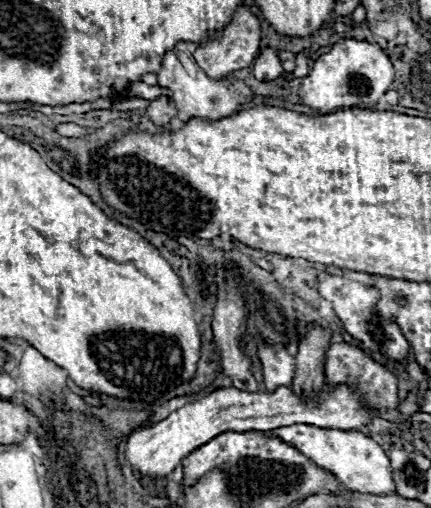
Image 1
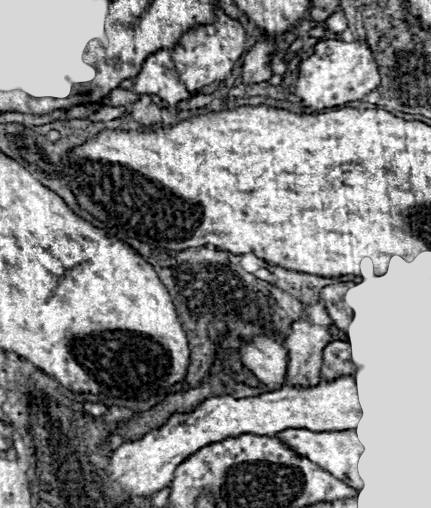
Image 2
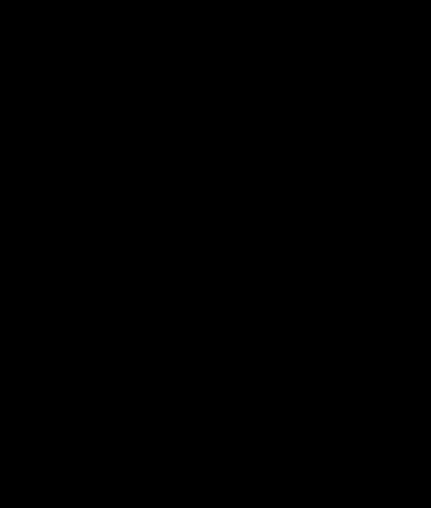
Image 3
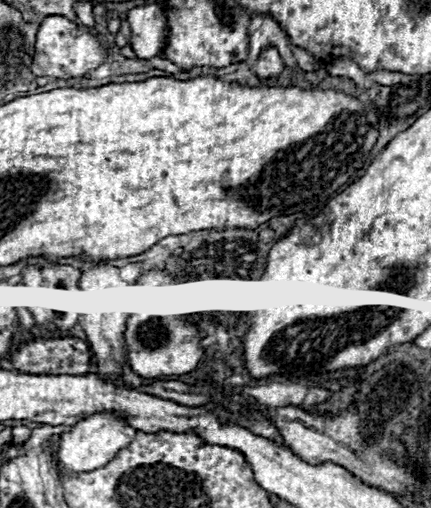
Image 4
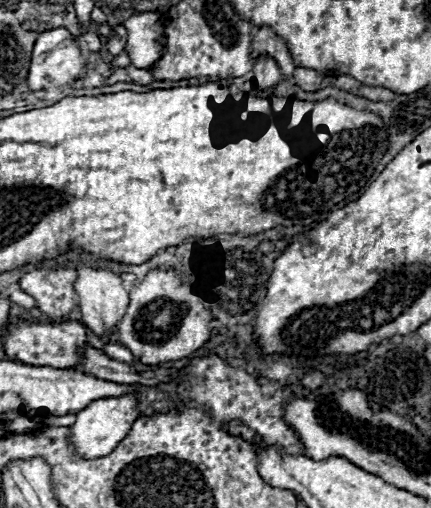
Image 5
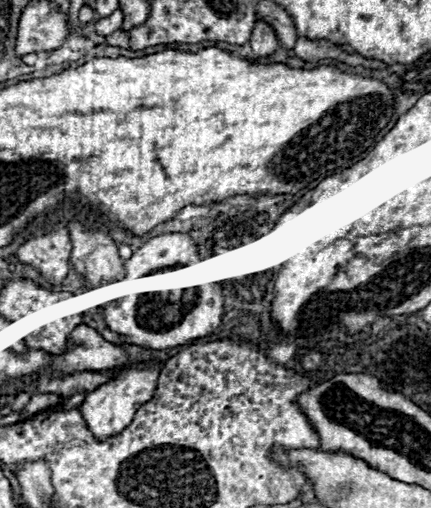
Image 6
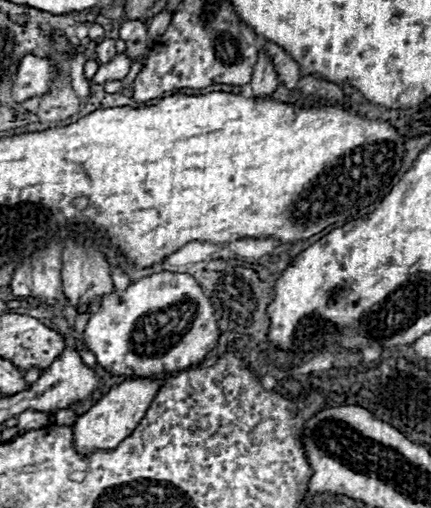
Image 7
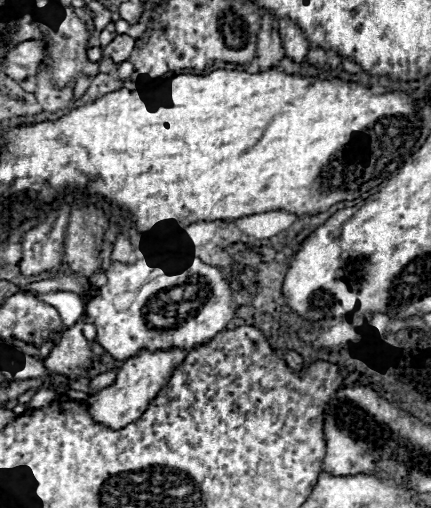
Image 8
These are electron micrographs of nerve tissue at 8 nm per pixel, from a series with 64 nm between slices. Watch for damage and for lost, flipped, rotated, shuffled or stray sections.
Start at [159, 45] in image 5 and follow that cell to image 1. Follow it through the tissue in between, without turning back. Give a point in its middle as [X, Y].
[267, 66]

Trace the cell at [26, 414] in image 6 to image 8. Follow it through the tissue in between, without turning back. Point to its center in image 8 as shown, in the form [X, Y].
[44, 398]

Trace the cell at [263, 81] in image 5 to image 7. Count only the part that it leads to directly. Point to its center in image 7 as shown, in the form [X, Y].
[265, 81]

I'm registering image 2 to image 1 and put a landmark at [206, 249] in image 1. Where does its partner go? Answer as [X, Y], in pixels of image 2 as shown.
[194, 257]

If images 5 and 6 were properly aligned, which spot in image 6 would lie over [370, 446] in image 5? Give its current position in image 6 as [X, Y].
[377, 437]

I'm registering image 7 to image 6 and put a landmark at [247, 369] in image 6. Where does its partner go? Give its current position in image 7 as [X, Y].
[234, 401]

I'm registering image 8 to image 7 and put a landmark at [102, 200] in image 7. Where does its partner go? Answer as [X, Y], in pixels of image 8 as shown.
[108, 183]

